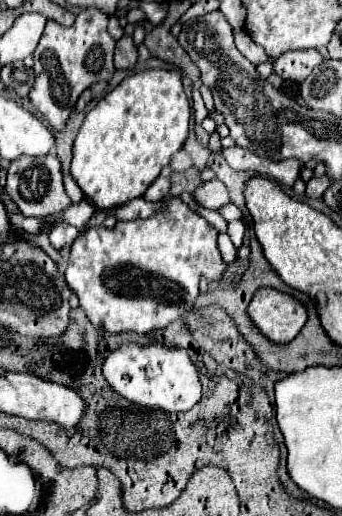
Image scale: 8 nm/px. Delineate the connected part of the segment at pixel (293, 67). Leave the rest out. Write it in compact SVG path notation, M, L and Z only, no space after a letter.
M316 49L288 51L288 53L280 55L278 59L274 59L274 71L282 79L290 79L290 81L300 83L320 63L324 63L324 59Z

